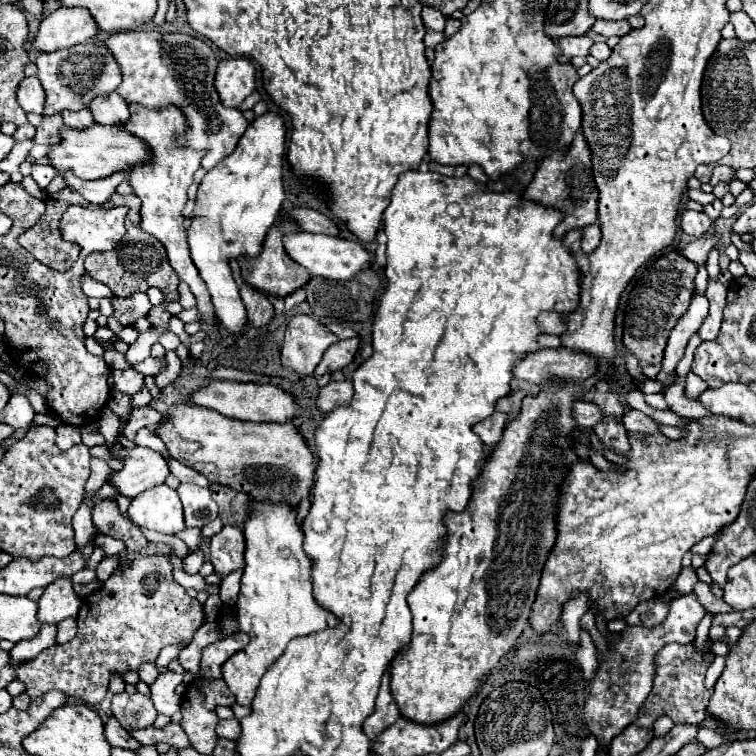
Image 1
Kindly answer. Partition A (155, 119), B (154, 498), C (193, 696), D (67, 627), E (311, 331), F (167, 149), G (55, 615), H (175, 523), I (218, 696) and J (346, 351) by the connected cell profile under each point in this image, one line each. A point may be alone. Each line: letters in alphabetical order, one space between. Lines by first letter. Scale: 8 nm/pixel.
A F
B H
C I
D
E
G
J

